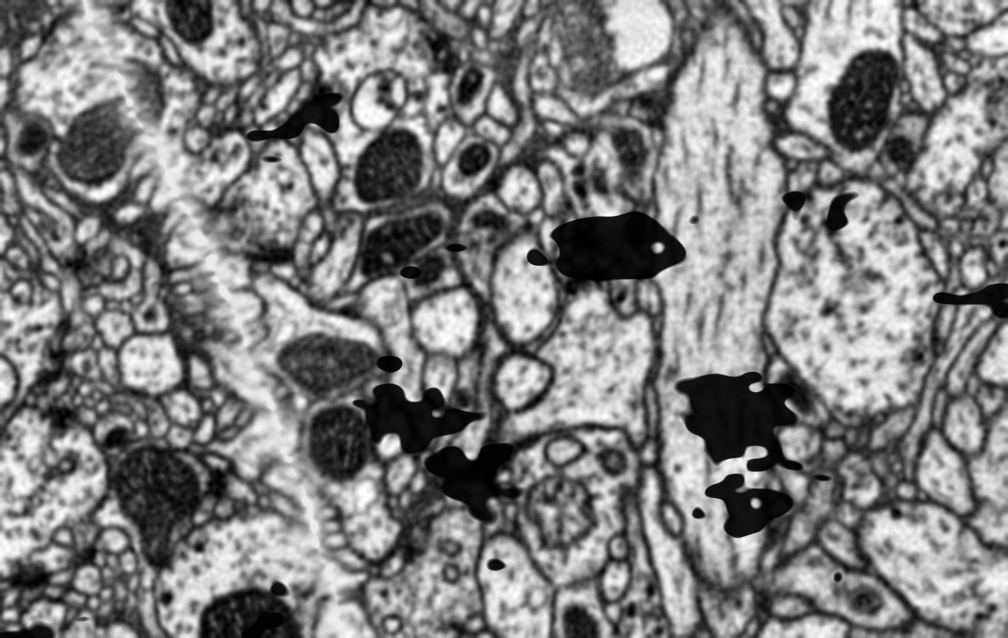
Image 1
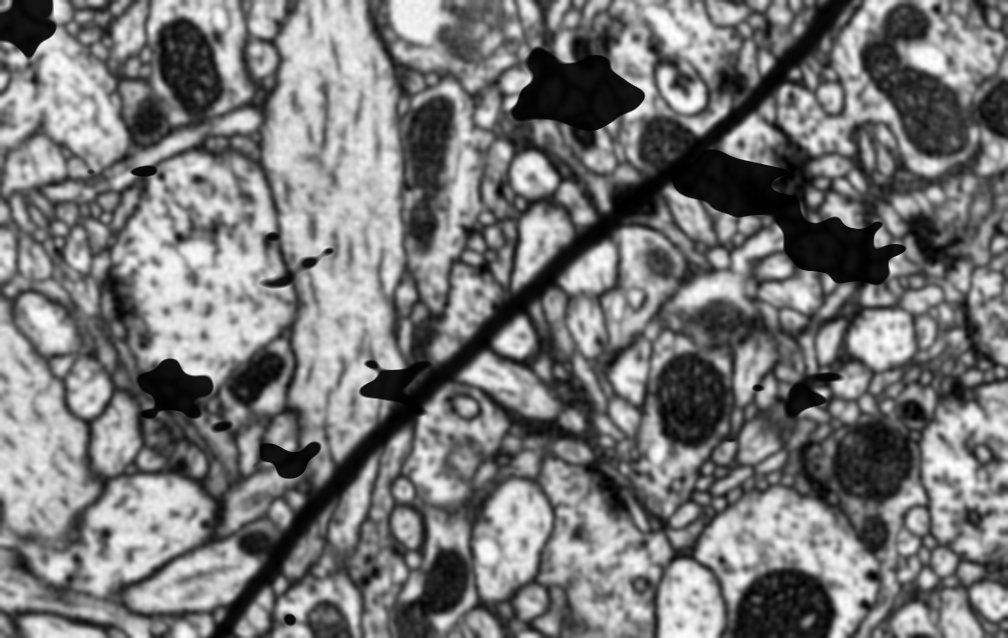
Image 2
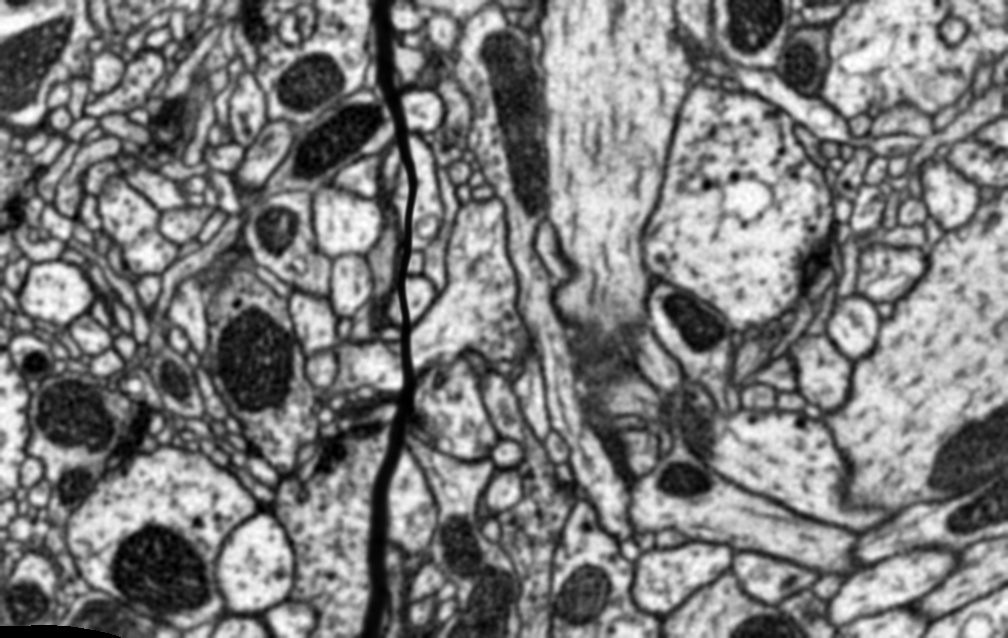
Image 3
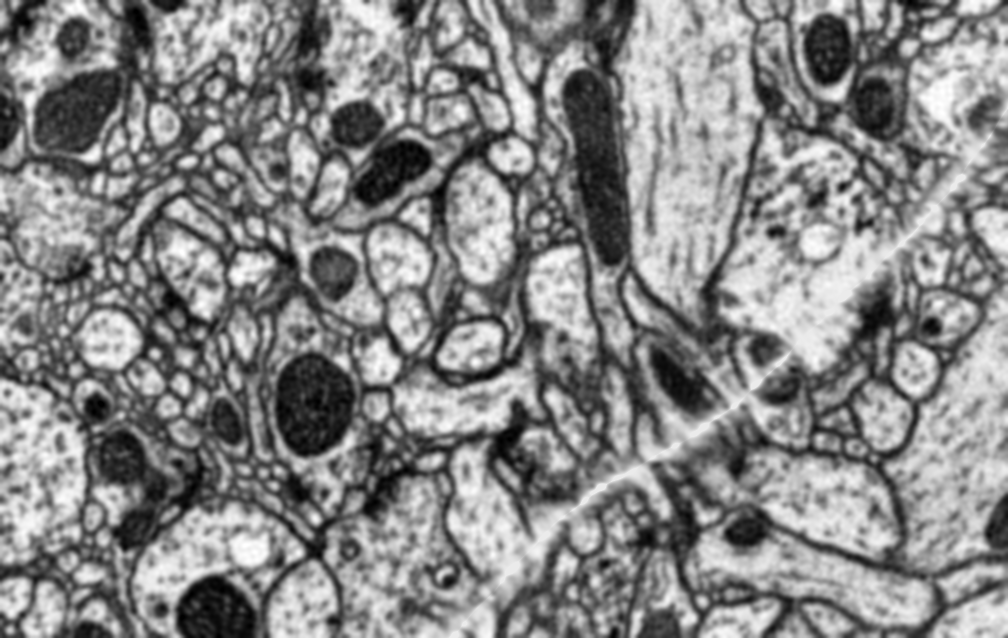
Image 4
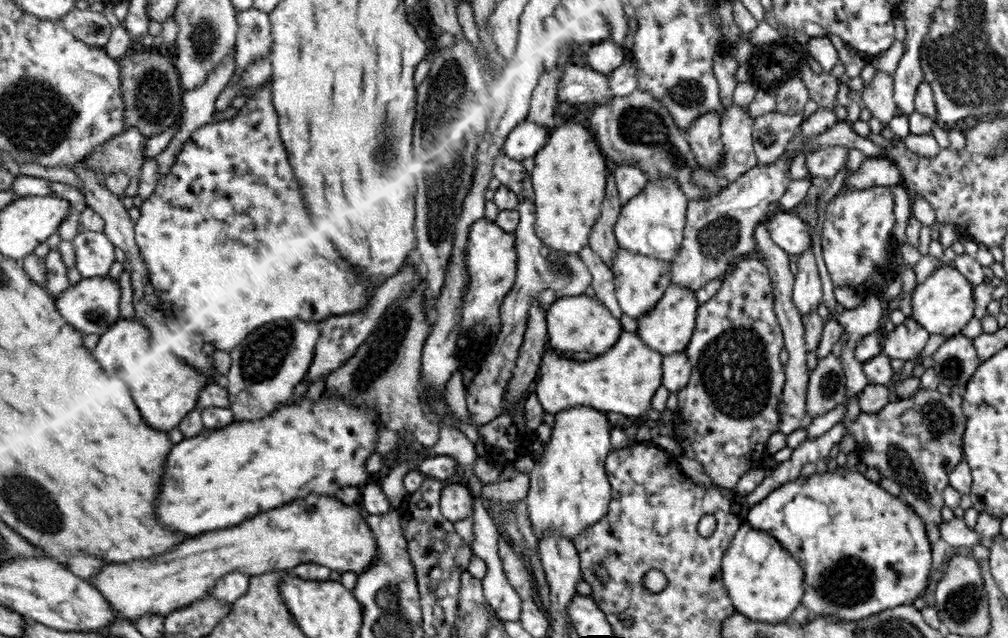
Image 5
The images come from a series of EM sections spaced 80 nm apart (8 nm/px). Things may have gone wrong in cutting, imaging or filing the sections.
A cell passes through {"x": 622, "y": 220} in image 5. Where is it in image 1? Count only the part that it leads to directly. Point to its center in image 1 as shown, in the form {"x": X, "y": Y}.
{"x": 447, "y": 323}

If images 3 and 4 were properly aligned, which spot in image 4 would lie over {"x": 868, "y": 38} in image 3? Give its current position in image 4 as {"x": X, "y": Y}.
{"x": 938, "y": 80}

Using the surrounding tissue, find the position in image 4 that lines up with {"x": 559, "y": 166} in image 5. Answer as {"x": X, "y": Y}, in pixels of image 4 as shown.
{"x": 485, "y": 190}

